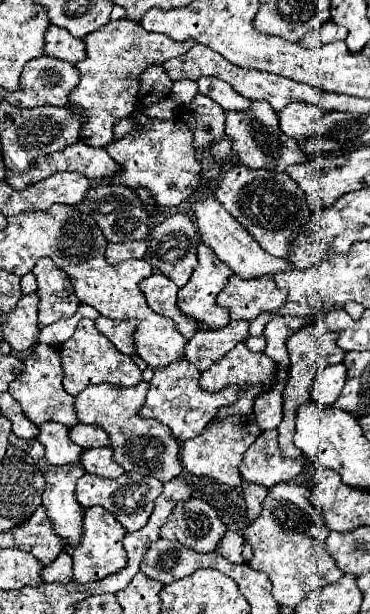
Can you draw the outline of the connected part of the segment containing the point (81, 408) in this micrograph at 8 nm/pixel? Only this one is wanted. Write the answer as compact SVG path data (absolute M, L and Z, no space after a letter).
M140 381L134 387L114 387L114 385L92 385L86 387L76 397L76 413L80 423L92 423L102 427L108 433L110 447L114 453L114 461L126 471L126 473L140 473L140 475L152 475L160 479L162 483L174 479L180 475L182 465L178 461L178 441L172 437L168 427L164 427L158 421L142 419L138 415L144 397L148 391L148 383Z

